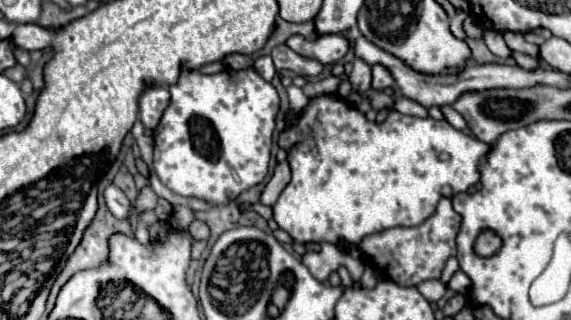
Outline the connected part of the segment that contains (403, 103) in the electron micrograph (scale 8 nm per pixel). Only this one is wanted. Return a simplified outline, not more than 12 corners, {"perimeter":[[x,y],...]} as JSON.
{"perimeter":[[401,96],[389,108],[419,118],[427,116],[421,104]]}

